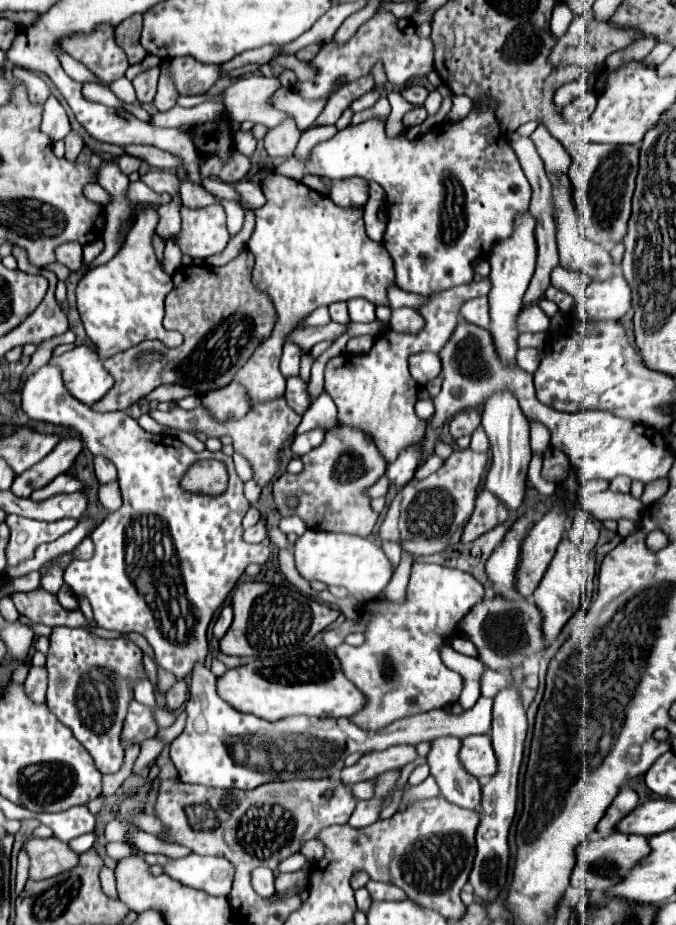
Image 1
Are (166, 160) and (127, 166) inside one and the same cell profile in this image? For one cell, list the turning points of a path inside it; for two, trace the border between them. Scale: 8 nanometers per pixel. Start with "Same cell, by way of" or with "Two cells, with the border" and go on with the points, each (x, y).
Two cells, with the border (125, 153), (129, 154), (130, 156), (139, 156), (140, 158), (143, 158), (145, 162)

